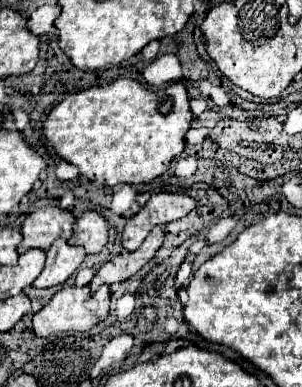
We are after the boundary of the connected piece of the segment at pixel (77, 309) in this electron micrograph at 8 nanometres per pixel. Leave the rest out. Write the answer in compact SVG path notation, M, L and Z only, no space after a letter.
M104 285L96 293L90 291L90 287L64 287L58 291L50 303L32 317L34 323L34 333L38 337L48 337L54 333L66 333L66 331L90 331L98 323L102 323L108 317L108 307L110 307L110 289Z

